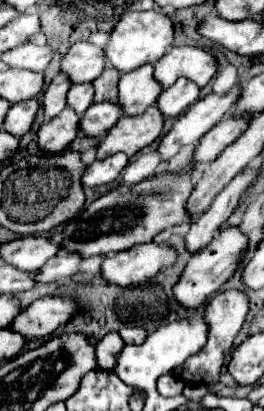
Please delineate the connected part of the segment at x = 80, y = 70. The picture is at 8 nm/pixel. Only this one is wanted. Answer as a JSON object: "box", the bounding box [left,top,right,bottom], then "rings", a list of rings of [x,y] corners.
{"box":[62,42,104,84],"rings":[[[76,42],[62,58],[62,72],[66,72],[74,84],[96,80],[104,66],[104,48],[90,42]]]}

